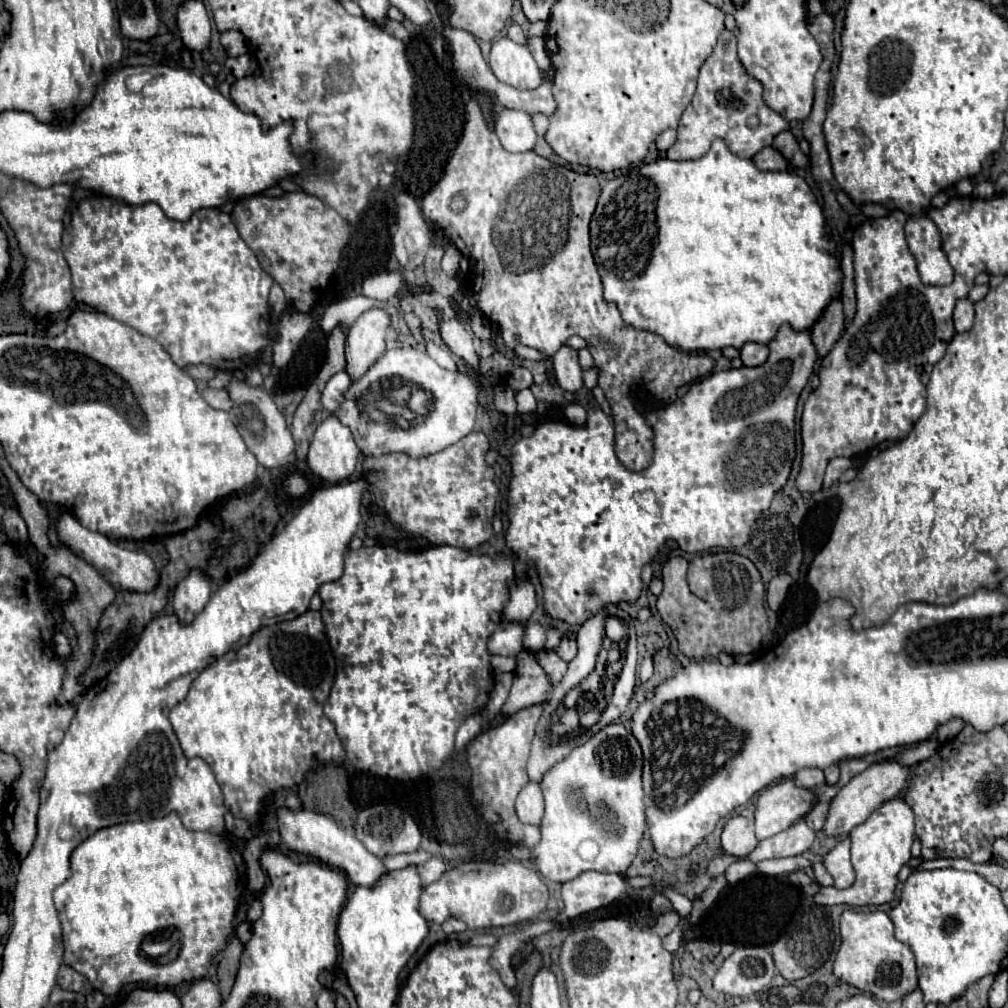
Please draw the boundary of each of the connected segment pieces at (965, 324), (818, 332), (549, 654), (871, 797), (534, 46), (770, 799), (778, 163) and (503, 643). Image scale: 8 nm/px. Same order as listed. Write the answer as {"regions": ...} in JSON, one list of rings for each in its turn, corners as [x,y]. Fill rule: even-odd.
{"regions":[[[[968,298],[958,300],[954,314],[952,314],[952,320],[954,320],[956,332],[968,332],[974,324],[974,304]]],[[[834,298],[826,310],[822,312],[822,316],[818,318],[818,322],[812,326],[812,340],[818,348],[818,354],[824,356],[840,338],[844,330],[844,312],[842,312],[842,300]]],[[[540,650],[540,652],[536,652],[536,660],[548,672],[552,684],[558,684],[562,680],[562,676],[564,676],[566,668],[568,668],[568,664],[556,652],[552,652],[552,650]]],[[[886,758],[880,762],[870,764],[864,772],[860,772],[858,776],[854,776],[832,800],[826,824],[824,824],[824,832],[830,836],[838,836],[842,832],[850,832],[854,826],[862,824],[876,808],[880,808],[880,804],[884,804],[884,800],[896,798],[898,792],[902,790],[902,786],[906,784],[910,774],[910,768],[900,764],[896,758]]],[[[528,38],[528,48],[537,61],[537,65],[540,66],[540,70],[548,72],[550,70],[550,58],[548,58],[544,40],[542,38]]],[[[792,778],[770,784],[758,796],[754,820],[756,838],[766,840],[804,818],[816,804],[816,796],[802,786],[796,786]]],[[[768,146],[762,148],[752,162],[756,164],[758,170],[788,170],[788,162],[784,160],[784,156],[780,156],[780,152],[776,152],[776,148]]],[[[504,622],[488,640],[490,654],[516,658],[524,650],[524,634],[526,634],[524,624]]]]}

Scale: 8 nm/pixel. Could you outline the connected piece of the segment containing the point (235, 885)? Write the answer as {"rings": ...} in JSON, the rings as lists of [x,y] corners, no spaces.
{"rings":[[[170,812],[164,818],[154,818],[154,820],[146,820],[146,822],[124,822],[124,824],[114,824],[114,826],[98,830],[96,834],[86,838],[72,852],[70,866],[72,866],[72,876],[54,890],[54,904],[56,904],[56,910],[60,914],[64,944],[66,944],[64,964],[68,964],[76,972],[84,974],[90,980],[90,984],[96,990],[100,990],[104,996],[116,996],[120,992],[120,988],[126,984],[146,982],[146,984],[164,984],[164,986],[174,988],[184,980],[204,978],[208,974],[208,968],[210,968],[214,956],[218,952],[222,952],[228,944],[238,898],[246,886],[246,870],[244,870],[242,856],[232,846],[228,846],[218,834],[186,830],[176,812]]]}

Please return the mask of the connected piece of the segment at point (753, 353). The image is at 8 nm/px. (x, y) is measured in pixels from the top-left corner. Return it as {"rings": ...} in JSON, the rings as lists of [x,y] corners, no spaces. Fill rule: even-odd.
{"rings":[[[746,342],[740,348],[740,358],[742,358],[744,366],[760,366],[768,360],[768,346],[758,344],[758,342]]]}

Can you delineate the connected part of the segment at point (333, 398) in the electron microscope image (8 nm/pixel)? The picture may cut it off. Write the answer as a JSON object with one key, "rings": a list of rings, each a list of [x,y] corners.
{"rings":[[[340,370],[338,374],[334,374],[328,380],[328,384],[326,384],[324,392],[322,392],[322,404],[324,404],[324,408],[328,412],[334,412],[340,406],[340,402],[344,400],[344,394],[350,388],[350,384],[352,384],[352,380],[350,380],[346,370]]]}

